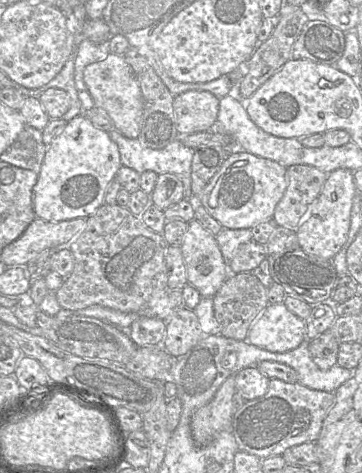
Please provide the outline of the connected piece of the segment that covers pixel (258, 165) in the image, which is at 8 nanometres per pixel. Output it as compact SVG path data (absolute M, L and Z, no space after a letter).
M235 152L226 159L201 195L195 197L195 204L201 204L224 228L250 229L266 220L273 220L276 205L283 197L287 188L286 172L287 167L270 159L262 158L248 152Z

